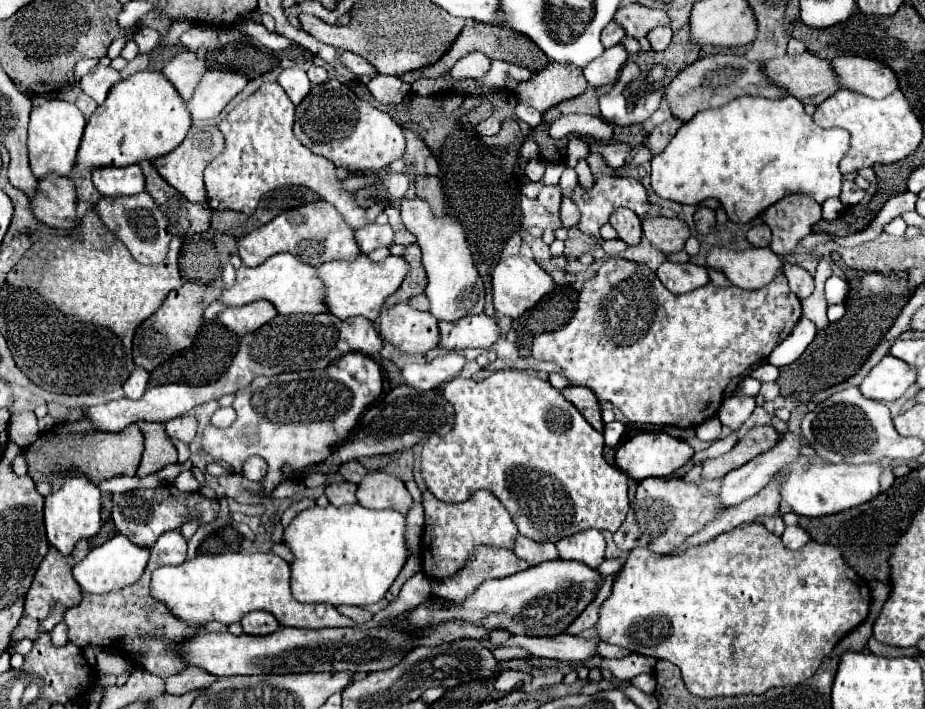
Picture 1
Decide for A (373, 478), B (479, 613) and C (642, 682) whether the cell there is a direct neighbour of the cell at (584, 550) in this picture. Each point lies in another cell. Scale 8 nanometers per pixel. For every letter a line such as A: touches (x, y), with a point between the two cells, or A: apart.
A: apart
B: touches (579, 561)
C: apart

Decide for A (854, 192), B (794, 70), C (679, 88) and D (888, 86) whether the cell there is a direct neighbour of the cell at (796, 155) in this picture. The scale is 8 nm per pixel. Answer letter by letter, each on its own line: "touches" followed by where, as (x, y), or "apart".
A: touches (841, 188)
B: touches (796, 98)
C: touches (733, 100)
D: apart

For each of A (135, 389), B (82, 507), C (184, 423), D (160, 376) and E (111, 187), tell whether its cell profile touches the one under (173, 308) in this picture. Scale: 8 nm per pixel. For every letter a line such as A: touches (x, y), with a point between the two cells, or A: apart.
A: touches (143, 367)
B: apart
C: apart
D: touches (181, 350)
E: apart

